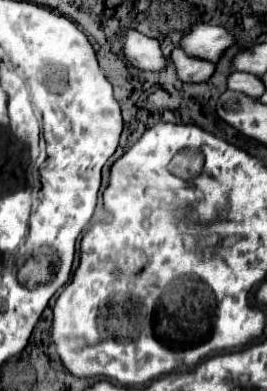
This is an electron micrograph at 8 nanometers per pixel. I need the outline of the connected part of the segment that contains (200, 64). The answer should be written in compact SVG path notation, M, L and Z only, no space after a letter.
M176 48L172 52L172 62L176 66L176 72L178 72L180 80L184 80L184 82L204 82L216 70L216 64L214 62L202 60L202 58L196 58L196 56L190 56L190 54L186 54L180 48Z

